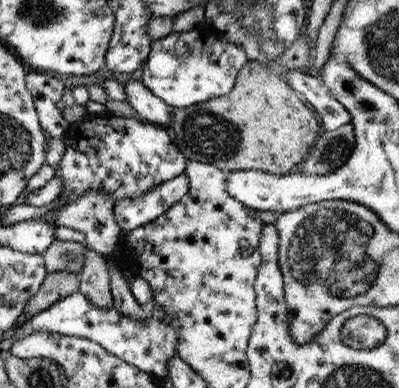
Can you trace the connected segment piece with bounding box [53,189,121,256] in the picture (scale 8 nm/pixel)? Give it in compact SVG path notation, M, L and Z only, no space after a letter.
M87 189L85 193L81 193L81 197L77 197L75 201L63 205L61 209L57 209L53 213L53 224L55 226L65 226L71 230L77 230L84 234L85 246L91 248L94 252L107 256L111 252L115 252L115 246L119 241L121 230L112 215L114 202L111 195L107 195L101 189Z

